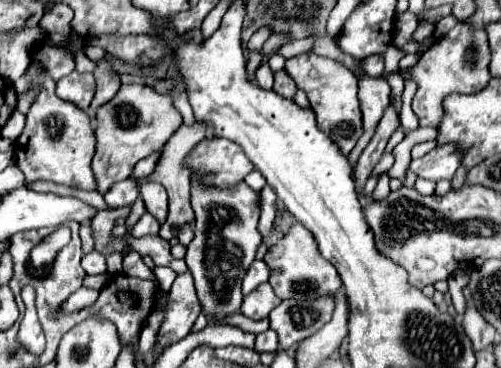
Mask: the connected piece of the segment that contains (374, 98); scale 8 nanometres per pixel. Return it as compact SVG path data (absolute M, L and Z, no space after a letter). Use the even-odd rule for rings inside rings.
M361 70L361 74L359 74L359 100L361 100L361 112L363 112L363 136L359 138L357 146L349 154L351 164L357 162L359 154L373 138L375 128L379 124L379 118L383 116L383 110L389 106L389 94L391 94L391 86L385 78L369 78Z

